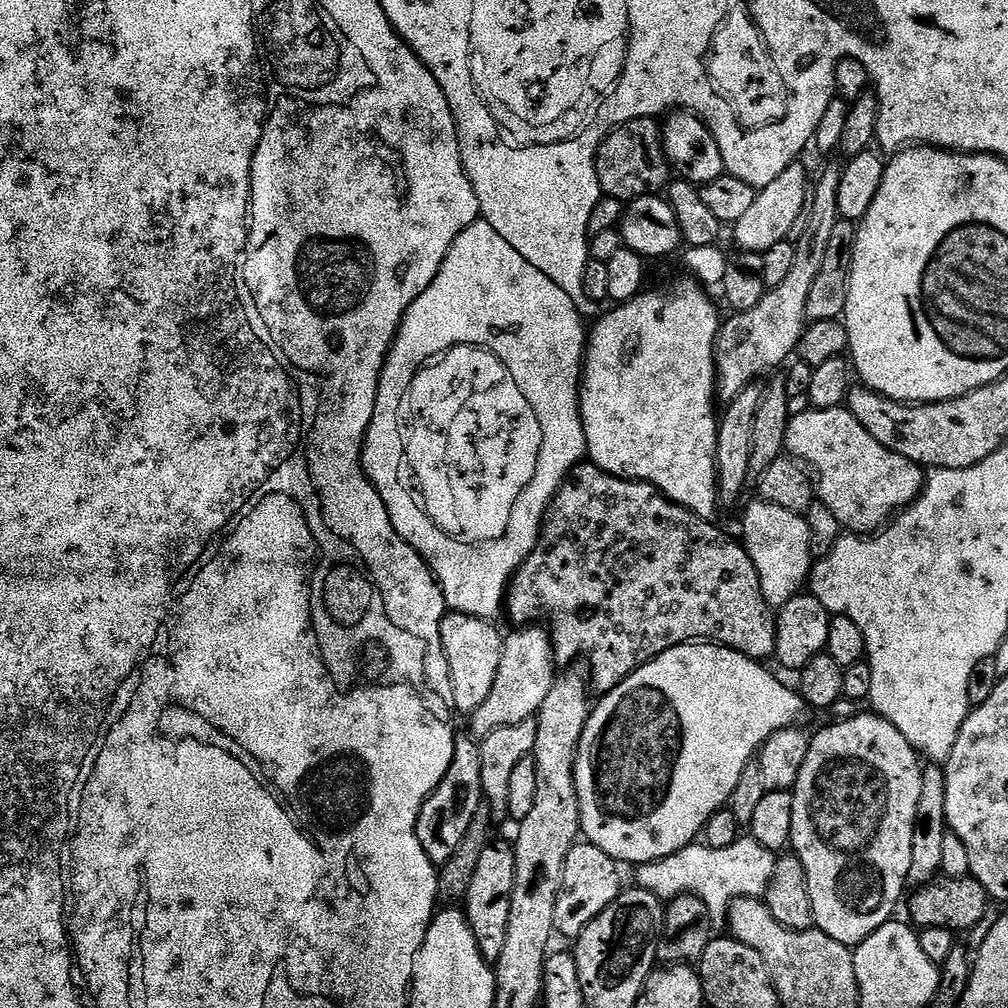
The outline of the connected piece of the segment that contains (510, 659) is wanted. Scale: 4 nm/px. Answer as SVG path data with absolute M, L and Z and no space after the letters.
M524 626L512 631L516 632L504 636L502 658L490 694L486 694L486 700L471 713L473 737L483 738L502 726L533 719L552 689L554 653L547 631L540 626Z

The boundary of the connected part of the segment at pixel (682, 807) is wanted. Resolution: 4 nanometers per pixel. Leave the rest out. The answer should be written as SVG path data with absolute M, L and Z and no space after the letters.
M693 642L691 644L679 644L677 648L671 648L663 652L661 656L655 656L649 664L643 664L637 672L629 674L628 679L621 680L620 685L614 690L603 693L599 697L600 705L591 709L588 721L584 727L584 733L580 735L580 747L576 750L576 766L572 769L572 774L576 779L576 802L580 807L580 831L583 839L589 844L598 846L598 850L606 850L606 854L610 854L610 858L614 858L618 862L623 862L625 865L632 864L631 866L639 866L642 864L649 864L651 860L665 860L667 856L672 856L675 852L681 850L690 843L693 843L703 833L704 824L713 816L715 812L721 811L727 805L734 786L738 786L738 778L742 776L748 765L753 763L754 757L759 753L761 746L772 737L774 733L783 728L793 727L797 723L796 720L803 712L806 712L806 705L804 699L800 696L799 691L787 688L778 677L772 672L767 672L764 669L765 665L758 660L751 660L749 656L744 656L741 652L736 652L733 648L726 648L723 644L714 644L711 642Z

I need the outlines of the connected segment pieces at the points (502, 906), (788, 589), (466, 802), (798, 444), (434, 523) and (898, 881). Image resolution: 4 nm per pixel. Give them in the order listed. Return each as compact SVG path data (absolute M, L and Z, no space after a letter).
M493 839L482 850L482 858L478 858L478 866L462 901L462 911L468 919L470 930L478 942L480 952L485 960L495 962L502 954L502 946L506 946L506 926L510 922L510 894L514 890L514 862L516 850L511 843Z
M763 500L757 503L752 514L746 515L742 522L742 543L758 570L762 596L768 605L779 608L797 595L800 584L807 578L814 563L809 526L801 513Z
M460 734L454 742L454 758L442 782L426 797L416 816L416 837L432 864L444 864L454 854L454 850L458 850L481 806L480 745L471 735Z
M809 407L808 412L800 412L788 421L784 447L789 457L797 461L809 464L816 471L820 479L818 486L819 503L825 504L838 518L841 529L850 531L852 534L872 534L883 529L901 510L909 508L924 491L926 483L925 469L920 465L910 462L910 458L902 458L902 454L894 454L894 450L886 450L878 438L870 438L870 434L854 418L847 407L838 408L814 408Z
M478 218L470 227L458 234L458 238L444 256L444 261L438 270L438 274L430 282L428 289L408 307L408 313L404 315L404 321L400 324L400 329L396 331L396 338L392 341L392 349L390 349L388 357L384 360L384 369L380 371L380 385L376 391L374 414L370 418L368 433L364 435L362 463L364 465L364 472L368 476L368 481L376 487L382 502L386 506L386 510L390 514L390 522L394 526L394 530L428 563L433 576L436 577L436 583L440 585L440 591L444 593L444 603L451 611L461 612L467 616L473 616L479 620L487 620L489 622L495 621L497 619L495 616L499 612L501 615L502 609L506 604L508 585L512 577L515 576L516 569L519 568L522 561L527 558L529 553L532 552L532 548L536 545L536 538L540 535L542 517L546 511L545 505L555 496L556 489L560 487L561 480L585 459L584 427L580 417L580 386L582 383L582 365L586 351L586 324L584 328L584 319L585 317L576 309L576 304L570 298L570 294L566 294L566 290L562 290L562 286L558 286L550 278L546 278L546 274L542 274L542 270L530 266L530 262L526 262L526 258L522 258L522 254L518 254L518 250L514 250L514 246L510 246L510 242L506 242L506 238L502 238L502 234L498 234L498 230L494 230L494 226L487 224L483 218Z
M861 714L851 716L848 720L836 720L829 728L824 728L817 736L811 737L806 762L802 762L802 770L796 779L796 786L791 789L794 802L794 822L792 823L790 848L806 870L806 882L810 890L812 918L815 927L830 938L834 938L834 942L842 942L849 946L861 944L867 936L874 934L874 930L878 930L883 924L889 923L893 919L892 911L895 910L900 895L902 895L901 900L905 895L904 888L906 889L908 884L910 846L914 846L914 822L918 814L918 797L922 795L923 785L924 768L920 753L913 744L906 742L906 738L902 738L902 730L898 730L898 726L886 722L878 715Z

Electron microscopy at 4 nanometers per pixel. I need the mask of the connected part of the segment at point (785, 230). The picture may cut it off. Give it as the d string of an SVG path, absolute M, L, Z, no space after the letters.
M797 162L790 165L786 170L782 170L782 174L778 174L778 178L774 178L774 182L770 182L770 186L759 189L746 214L738 218L738 222L734 225L734 232L736 232L738 246L736 248L741 253L763 254L766 250L770 250L770 246L791 237L794 222L798 222L798 218L805 215L806 205L810 200L810 180L808 184L808 172L802 164Z

